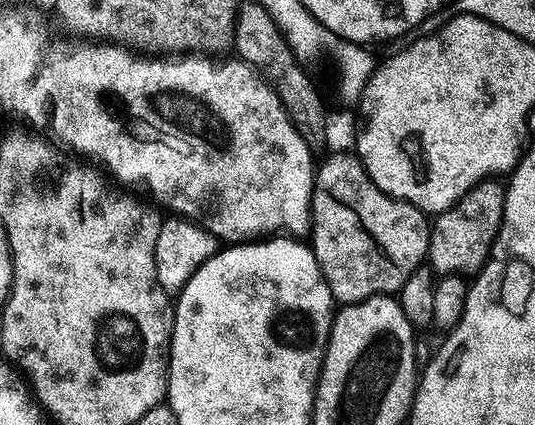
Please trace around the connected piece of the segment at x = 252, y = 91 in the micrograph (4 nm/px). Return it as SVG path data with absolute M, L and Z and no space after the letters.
M98 44L98 90L104 91L106 96L119 94L124 101L130 102L134 98L133 90L147 90L154 94L154 102L150 102L142 110L142 122L134 122L130 130L117 118L110 114L111 107L107 103L94 106L90 114L78 114L78 145L75 151L82 154L95 154L102 158L107 171L112 170L116 177L124 182L148 182L152 184L166 198L183 198L194 206L199 206L210 217L209 227L221 238L230 244L241 244L247 240L258 240L263 236L274 236L285 232L290 236L306 236L312 230L312 207L314 205L314 176L316 173L316 158L311 154L304 136L295 128L294 121L278 99L274 87L259 74L249 62L214 62L210 56L139 56L126 48L119 48L114 44Z

